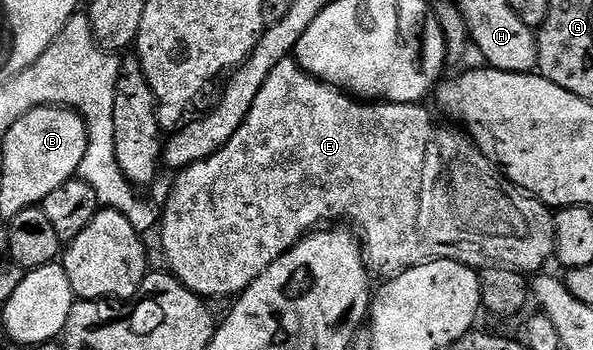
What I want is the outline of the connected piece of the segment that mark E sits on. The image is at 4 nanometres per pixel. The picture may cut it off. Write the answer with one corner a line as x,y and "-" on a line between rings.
288,58
280,62
273,74
265,78
265,86
261,86
261,94
257,94
257,102
253,106
241,130
221,146
221,150
214,152
196,164
190,164
178,173
175,185
171,188
171,196
166,197
165,207
161,217
161,233
163,232
163,252
167,255
166,267
172,276
198,296
238,297
239,293
249,287
255,279
277,258
281,258
298,240
303,239
308,232
326,225
328,222
347,222
352,220
354,227
361,233
361,247
365,263
372,273
379,278
398,276
407,268
418,264
425,264
429,260
456,260
459,264
469,264
476,270
486,269
488,266
502,266
524,274
535,274
547,259
555,256
555,229
557,220
553,217
552,209
536,200
534,196
516,188
502,171
480,149
466,131
458,132
447,124
435,120
429,109
418,104
388,104
386,102
360,102
346,92
332,88
330,84
310,76
305,69
300,68
294,59

